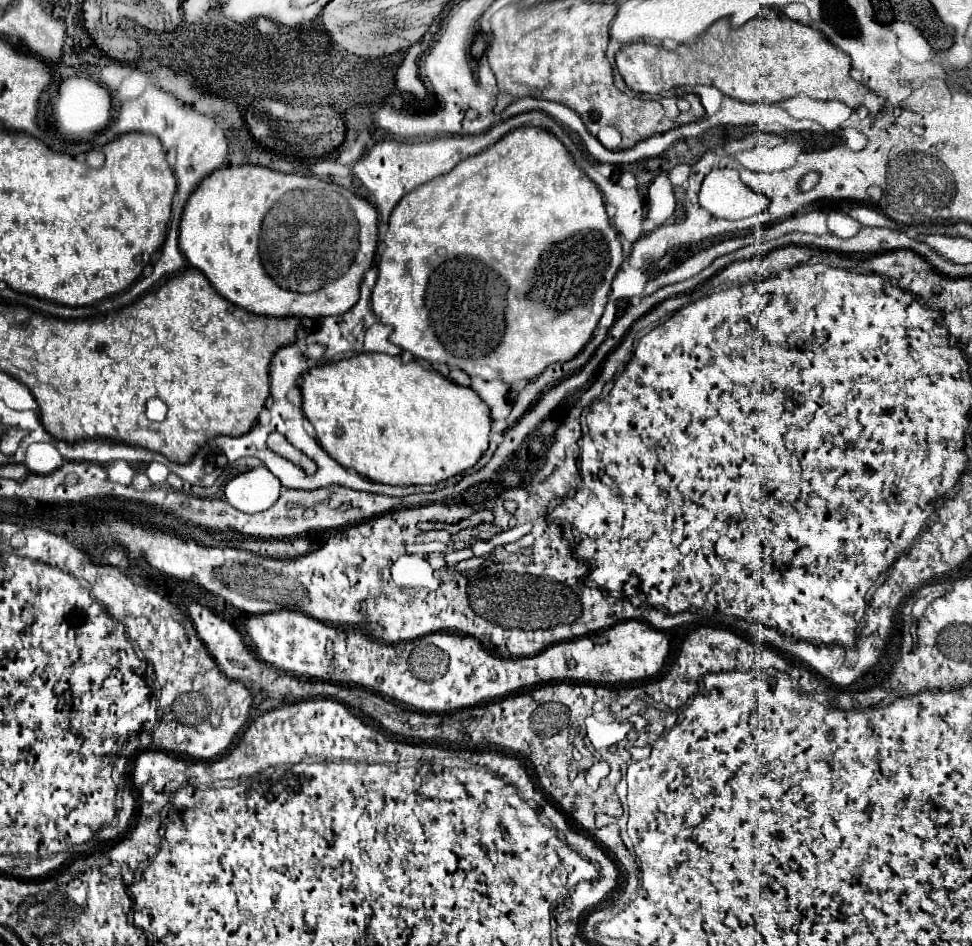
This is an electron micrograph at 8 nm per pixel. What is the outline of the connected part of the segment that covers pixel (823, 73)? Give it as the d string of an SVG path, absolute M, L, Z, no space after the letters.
M782 13L774 19L754 17L738 29L732 29L728 19L722 19L698 43L680 45L670 55L664 53L662 45L646 41L628 43L616 53L616 67L634 93L658 95L666 89L700 83L718 87L724 95L740 101L780 103L804 93L810 99L836 99L852 109L866 105L870 115L876 115L884 107L882 97L850 77L850 57L846 53L838 51L820 31L800 21L790 21Z

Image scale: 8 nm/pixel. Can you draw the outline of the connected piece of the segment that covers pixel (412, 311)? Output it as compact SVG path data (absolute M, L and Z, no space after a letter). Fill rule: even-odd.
M518 127L510 131L506 137L502 137L490 149L484 149L482 153L468 157L466 161L460 161L450 173L434 181L428 181L426 185L410 191L406 197L402 197L402 201L398 201L390 215L388 233L384 237L384 251L378 263L378 279L372 289L372 309L382 323L394 327L390 341L420 359L426 359L430 363L432 361L448 363L450 367L458 367L466 371L470 377L480 377L484 381L492 379L500 379L504 383L514 383L520 379L532 381L548 365L558 361L564 363L576 357L582 351L582 347L590 341L592 331L596 329L600 315L604 311L606 297L610 293L610 283L623 261L620 239L616 231L610 227L602 193L594 185L594 181L590 181L576 167L566 147L550 131L542 127ZM474 337L486 337L490 345L482 349L482 345L474 345Z

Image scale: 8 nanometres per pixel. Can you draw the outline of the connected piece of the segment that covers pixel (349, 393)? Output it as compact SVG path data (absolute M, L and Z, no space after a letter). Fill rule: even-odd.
M358 353L352 357L344 357L336 363L326 363L322 367L314 367L306 373L302 373L302 383L300 383L300 391L302 391L302 411L306 415L306 419L312 423L312 427L316 429L316 439L320 443L320 447L334 459L338 461L342 467L354 469L356 473L360 473L366 479L374 479L378 483L388 483L388 485L434 485L442 479L448 479L452 475L458 475L470 467L474 467L478 463L478 459L482 457L482 453L488 449L488 433L490 433L490 409L488 405L480 399L480 395L476 391L472 391L470 387L460 387L456 383L452 383L450 379L446 379L444 375L424 369L418 361L402 361L402 357L392 357L386 353ZM342 429L342 435L336 435L336 431Z

